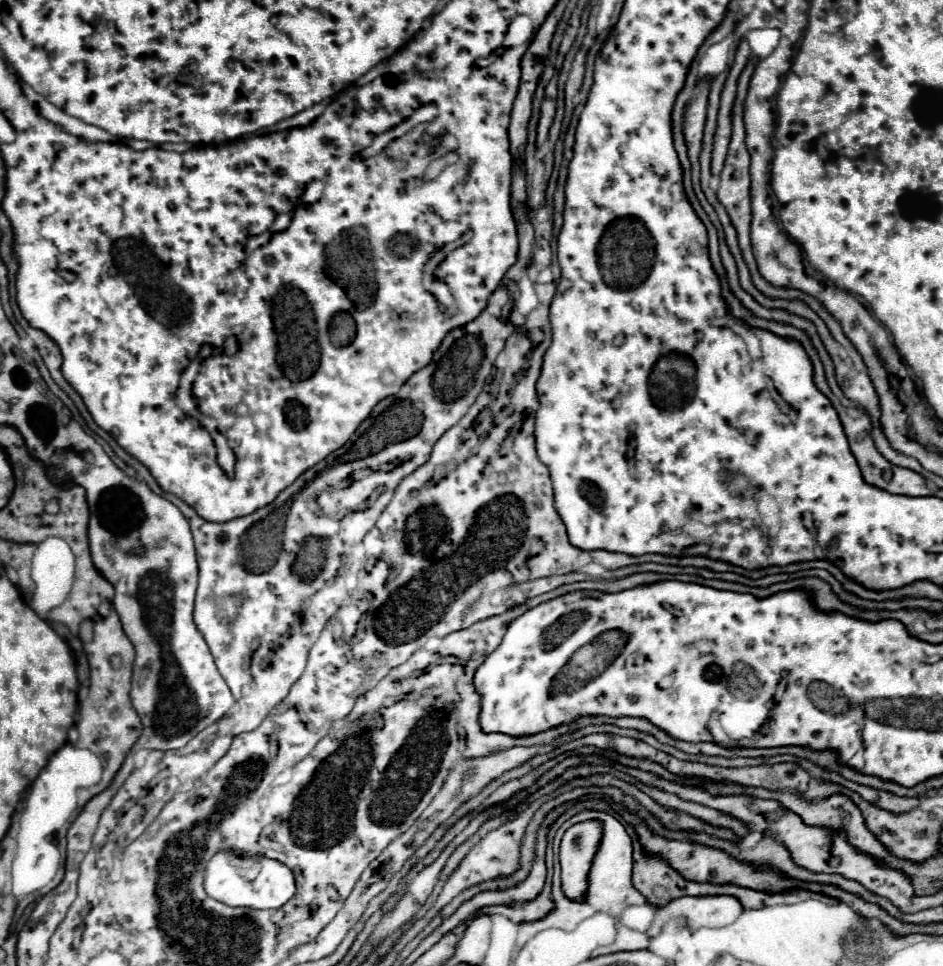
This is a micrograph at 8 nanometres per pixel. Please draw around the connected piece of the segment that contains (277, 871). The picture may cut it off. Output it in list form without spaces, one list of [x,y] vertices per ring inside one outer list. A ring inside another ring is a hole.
[[[223,851],[215,854],[207,864],[205,890],[207,894],[213,892],[217,900],[229,906],[265,910],[283,906],[293,896],[293,892],[296,892],[296,885],[291,870],[277,860],[262,856],[240,857],[231,851]]]

